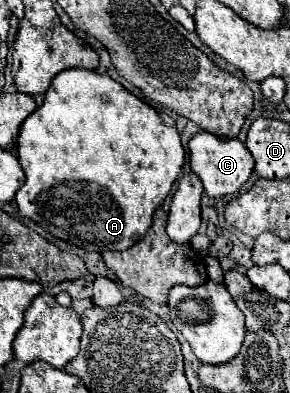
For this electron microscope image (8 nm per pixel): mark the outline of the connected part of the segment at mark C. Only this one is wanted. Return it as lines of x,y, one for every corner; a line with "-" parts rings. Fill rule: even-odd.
200,132
196,134
190,142
190,168
196,172
204,184
204,192
208,196
224,196
224,194
236,194
246,180
250,178
250,172
254,168
254,158
248,152
248,148
238,140
238,138
218,138
216,134
210,132

